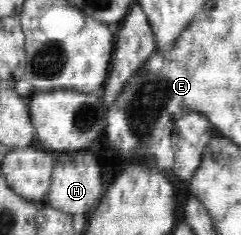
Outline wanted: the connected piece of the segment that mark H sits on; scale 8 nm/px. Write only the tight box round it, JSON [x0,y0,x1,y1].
[47,151,104,216]

